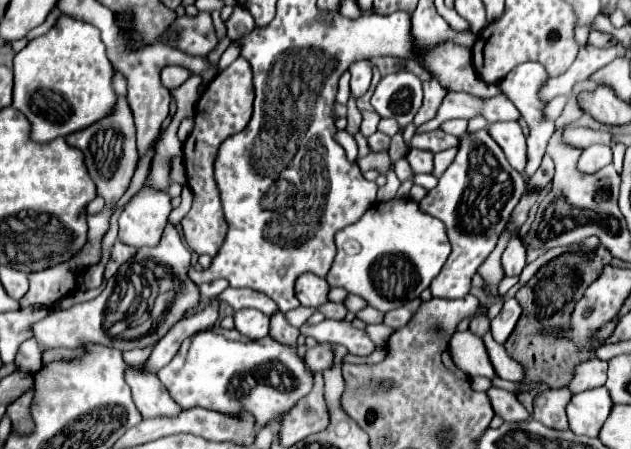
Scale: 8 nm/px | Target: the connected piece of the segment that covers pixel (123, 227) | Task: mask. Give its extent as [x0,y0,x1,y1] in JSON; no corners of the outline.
[119,187,171,247]

